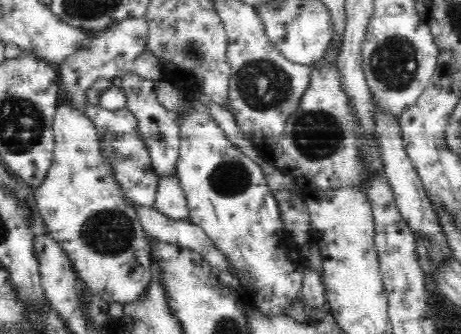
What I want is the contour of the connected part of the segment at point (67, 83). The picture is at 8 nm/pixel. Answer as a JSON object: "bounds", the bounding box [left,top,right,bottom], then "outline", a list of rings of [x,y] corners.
{"bounds":[58,16,148,110],"outline":[[[144,16],[123,18],[113,23],[113,27],[98,30],[84,48],[79,48],[76,52],[69,54],[69,57],[59,64],[58,83],[61,83],[61,87],[65,89],[75,110],[83,109],[87,105],[87,89],[97,79],[109,79],[110,84],[111,79],[117,79],[117,77],[121,79],[125,73],[129,73],[127,65],[133,63],[135,57],[147,51],[148,31],[148,21]]]}

